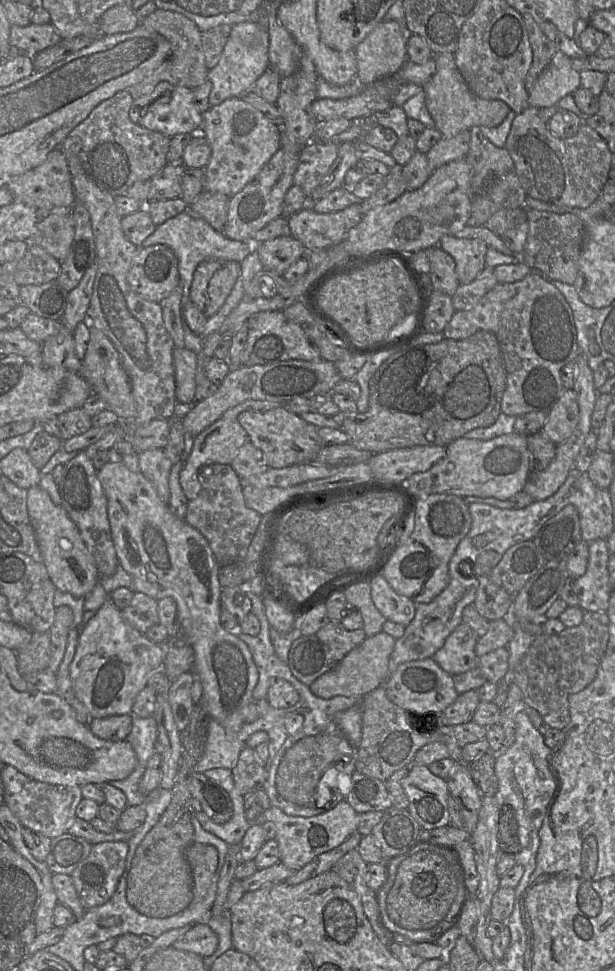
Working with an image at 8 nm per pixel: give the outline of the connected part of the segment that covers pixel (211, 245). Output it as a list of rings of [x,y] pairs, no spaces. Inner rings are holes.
[[[182,212],[161,225],[156,226],[154,232],[143,241],[141,247],[148,247],[155,244],[162,244],[171,248],[178,259],[178,272],[182,288],[182,307],[190,302],[189,294],[193,275],[201,262],[220,259],[241,263],[252,251],[253,245],[251,241],[232,240],[226,237],[223,231],[215,230],[204,219],[194,218],[187,212]]]

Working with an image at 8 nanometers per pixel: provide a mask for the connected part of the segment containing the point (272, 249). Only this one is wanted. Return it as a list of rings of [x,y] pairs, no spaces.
[[[292,236],[277,237],[258,244],[258,255],[264,270],[279,276],[298,259],[306,256],[304,245]]]

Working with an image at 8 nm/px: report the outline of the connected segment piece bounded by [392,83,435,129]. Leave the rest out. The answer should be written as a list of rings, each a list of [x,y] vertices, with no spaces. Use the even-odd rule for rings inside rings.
[[[413,83],[402,85],[392,99],[392,104],[402,107],[408,119],[421,122],[426,129],[435,129],[435,123],[426,107],[423,86]]]

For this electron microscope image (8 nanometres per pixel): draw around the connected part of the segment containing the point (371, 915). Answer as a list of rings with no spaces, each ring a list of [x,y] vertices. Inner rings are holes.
[[[353,849],[336,862],[335,868],[339,876],[348,882],[359,895],[365,915],[379,940],[389,945],[393,942],[391,937],[387,936],[376,921],[373,893],[366,884],[367,866],[368,864],[360,856],[358,849]]]

